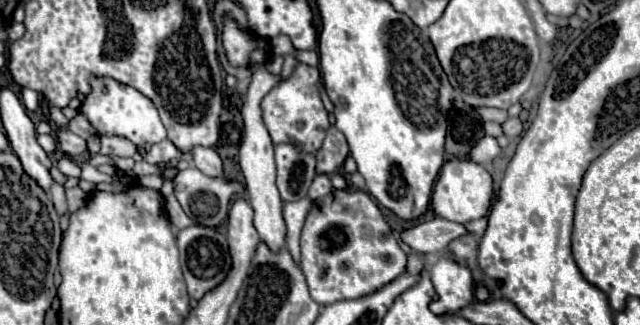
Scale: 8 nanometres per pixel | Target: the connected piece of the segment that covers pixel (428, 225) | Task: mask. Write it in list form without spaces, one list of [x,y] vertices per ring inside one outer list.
[[[434,218],[430,222],[422,222],[416,224],[414,228],[402,232],[402,240],[416,252],[416,254],[428,254],[428,256],[436,256],[438,252],[446,250],[446,246],[468,234],[468,230],[458,224],[458,222],[450,222],[444,218]]]

